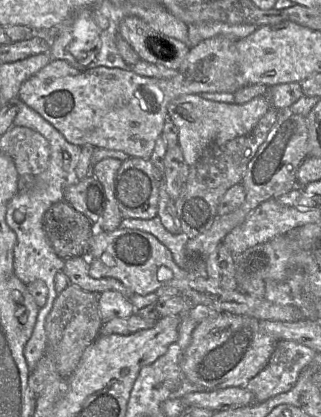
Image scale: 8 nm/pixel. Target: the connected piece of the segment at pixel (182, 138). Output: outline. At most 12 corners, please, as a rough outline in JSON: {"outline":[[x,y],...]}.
{"outline":[[186,94],[168,104],[191,166],[210,145],[252,131],[264,95],[224,103]]}

